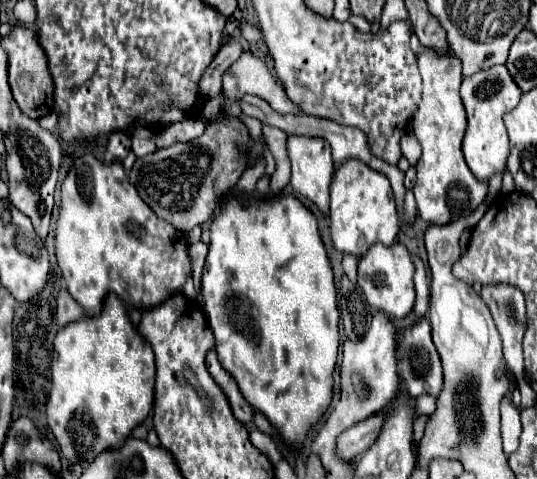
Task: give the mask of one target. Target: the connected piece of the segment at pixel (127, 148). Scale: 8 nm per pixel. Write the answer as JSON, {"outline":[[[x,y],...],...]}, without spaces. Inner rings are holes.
{"outline":[[[123,132],[113,133],[108,140],[103,161],[109,164],[124,159],[131,151],[131,138]]]}

